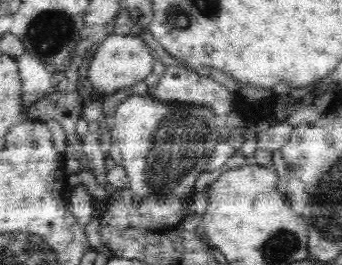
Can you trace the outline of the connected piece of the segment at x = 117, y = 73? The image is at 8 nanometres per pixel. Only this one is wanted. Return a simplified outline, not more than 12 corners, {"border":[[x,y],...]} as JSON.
{"border":[[140,35],[100,41],[87,78],[103,97],[152,74]]}

